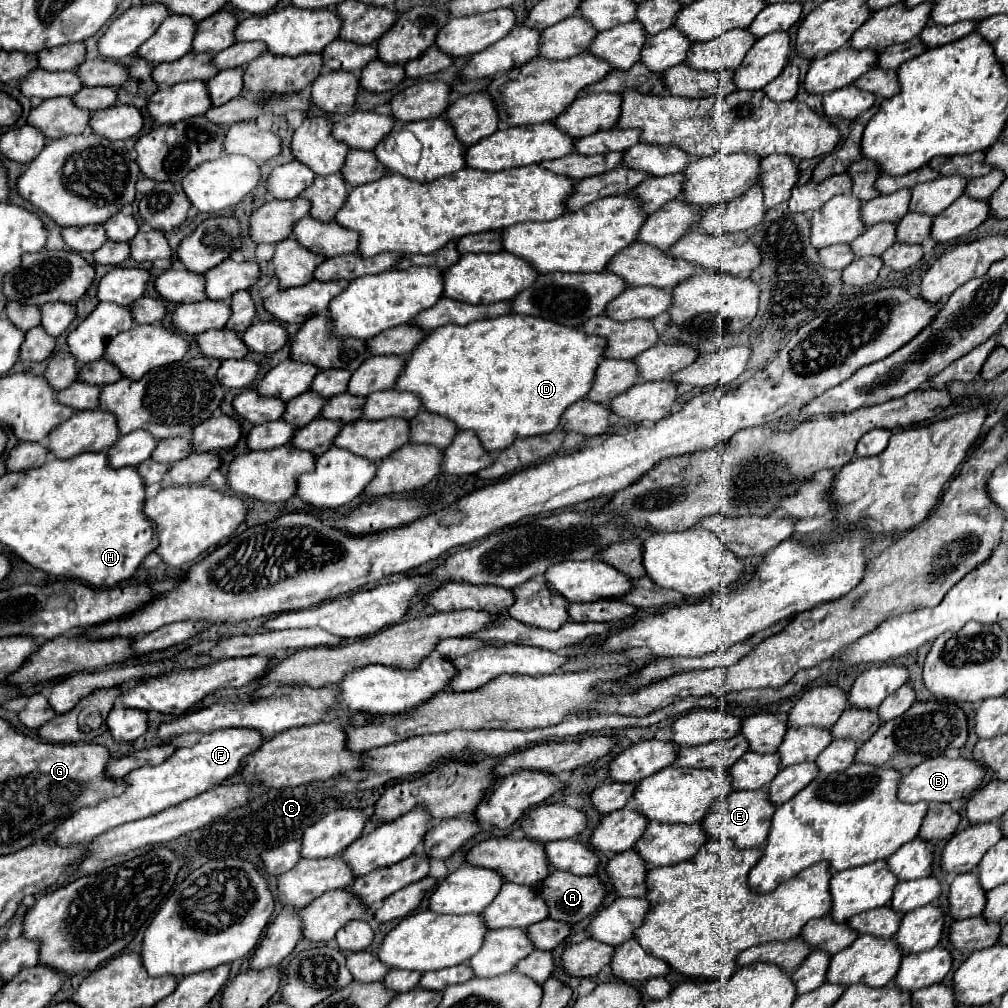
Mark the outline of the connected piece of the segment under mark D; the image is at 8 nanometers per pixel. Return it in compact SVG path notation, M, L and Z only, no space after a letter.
M505 314L467 326L447 324L429 332L417 344L395 382L395 390L417 394L427 412L449 418L459 430L475 432L487 452L499 452L517 438L557 430L563 410L587 396L603 348L605 340L601 336L589 336L577 328L567 328L551 320L535 320L533 316Z

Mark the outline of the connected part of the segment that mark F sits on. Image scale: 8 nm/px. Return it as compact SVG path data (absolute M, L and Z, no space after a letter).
M225 728L211 734L205 734L191 748L177 748L173 756L157 766L143 766L133 770L125 780L129 782L127 790L121 796L113 796L101 800L93 808L81 808L71 818L67 818L59 828L51 834L51 838L59 840L59 844L69 844L71 840L93 840L101 832L107 832L115 826L141 820L153 816L165 808L181 804L189 798L195 798L219 784L223 784L229 776L237 774L245 756L257 752L263 744L263 734L255 728Z

